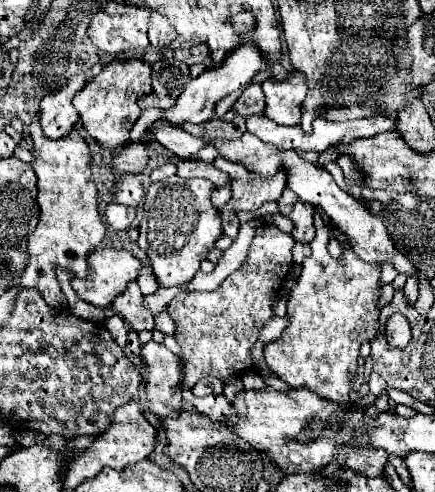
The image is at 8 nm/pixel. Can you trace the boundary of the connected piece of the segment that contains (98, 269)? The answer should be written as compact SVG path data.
M96 248L92 250L92 254L88 256L88 276L86 278L78 278L78 276L70 276L70 284L74 288L74 292L78 294L80 300L94 304L94 306L110 306L112 300L122 294L128 286L130 280L138 278L138 270L140 270L142 262L138 258L134 258L128 250L114 250L114 248Z

